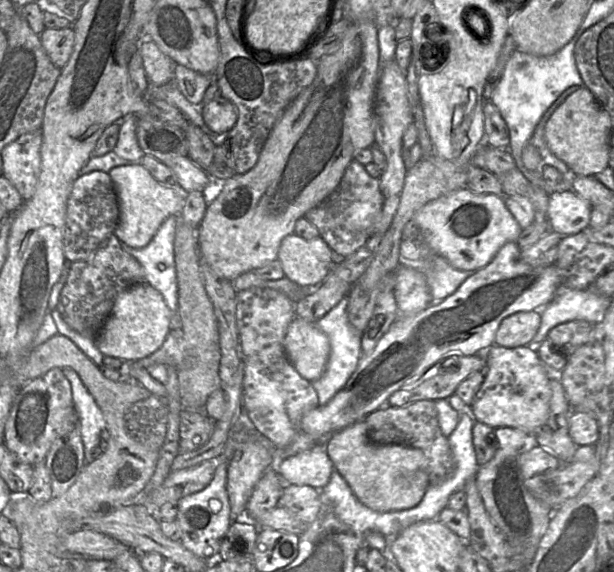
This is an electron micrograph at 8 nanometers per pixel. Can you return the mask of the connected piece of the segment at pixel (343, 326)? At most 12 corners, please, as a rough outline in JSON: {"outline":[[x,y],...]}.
{"outline":[[349,295],[316,322],[328,336],[326,369],[311,382],[319,405],[345,386],[362,356]]}

